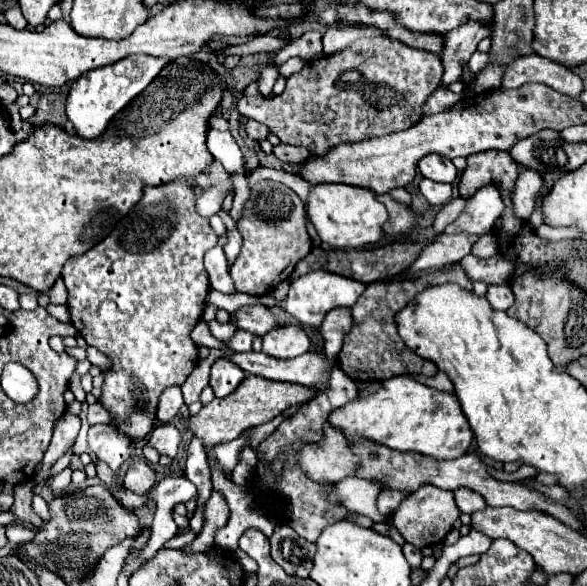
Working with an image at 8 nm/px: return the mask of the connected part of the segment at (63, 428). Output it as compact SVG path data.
M64 412L62 418L54 424L54 436L52 436L50 448L44 454L42 464L38 464L38 468L36 468L34 484L46 484L46 478L48 478L52 464L72 448L78 432L80 432L80 416Z

